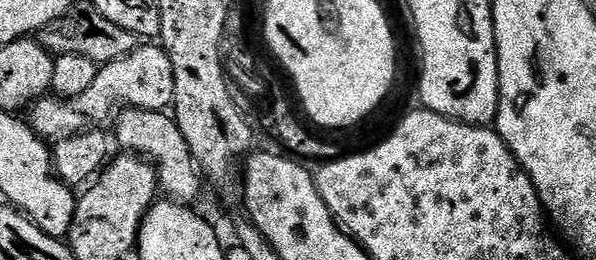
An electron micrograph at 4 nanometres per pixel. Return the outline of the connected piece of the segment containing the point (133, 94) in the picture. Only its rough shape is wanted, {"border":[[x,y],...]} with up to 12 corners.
{"border":[[158,45],[101,64],[75,99],[43,97],[28,122],[57,141],[119,105],[166,111],[174,70]]}

